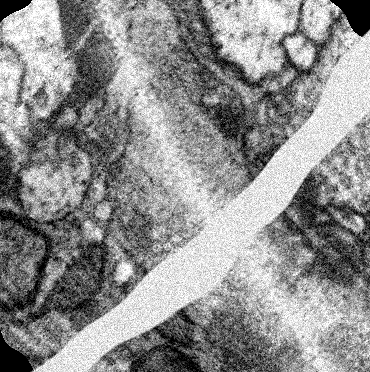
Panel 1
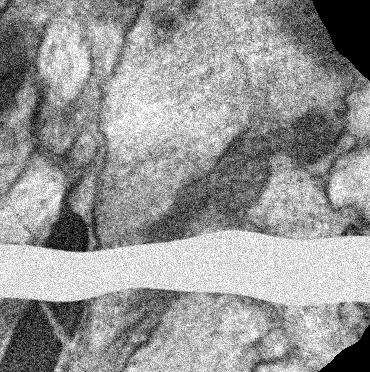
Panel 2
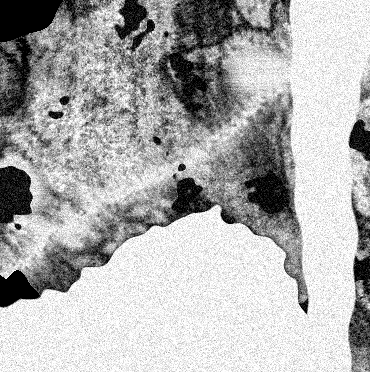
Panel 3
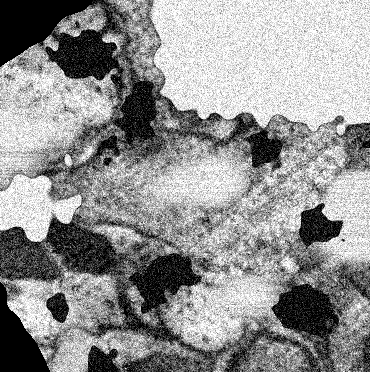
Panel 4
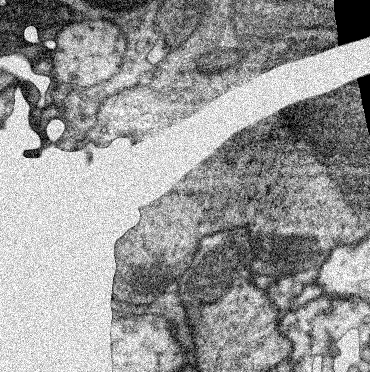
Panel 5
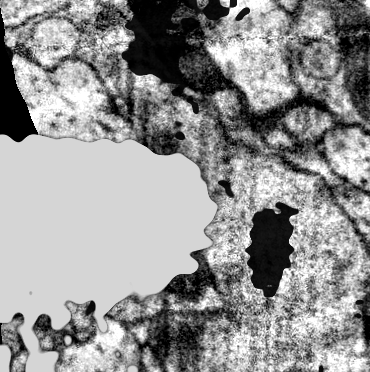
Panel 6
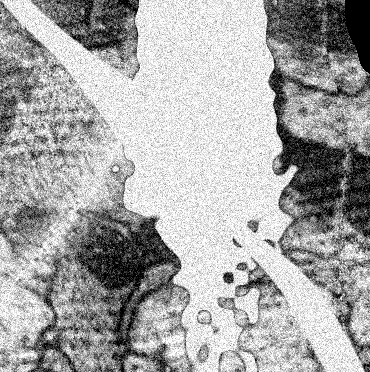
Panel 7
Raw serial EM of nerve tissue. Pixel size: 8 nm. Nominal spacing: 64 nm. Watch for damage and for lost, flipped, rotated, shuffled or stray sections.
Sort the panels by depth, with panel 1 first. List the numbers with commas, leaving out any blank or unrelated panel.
1, 4, 5, 7, 2, 6, 3

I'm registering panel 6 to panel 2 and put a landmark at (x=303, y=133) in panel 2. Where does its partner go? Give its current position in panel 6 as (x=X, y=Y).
(x=179, y=329)

